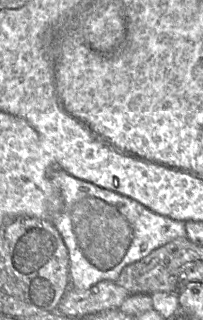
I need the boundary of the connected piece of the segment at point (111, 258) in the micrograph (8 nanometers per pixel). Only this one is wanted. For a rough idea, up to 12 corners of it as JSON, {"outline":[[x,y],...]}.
{"outline":[[73,177],[52,180],[69,288],[115,282],[184,221]]}

